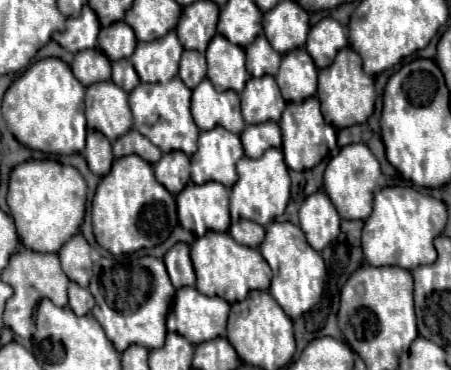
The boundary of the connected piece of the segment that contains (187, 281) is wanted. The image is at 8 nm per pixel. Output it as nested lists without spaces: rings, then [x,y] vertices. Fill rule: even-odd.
[[[184,242],[174,244],[164,256],[164,264],[168,268],[170,280],[172,280],[176,290],[182,288],[182,286],[194,286],[196,284],[196,274],[194,274],[194,268],[192,268],[188,244],[184,244]]]

